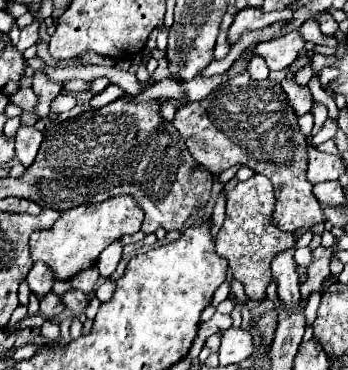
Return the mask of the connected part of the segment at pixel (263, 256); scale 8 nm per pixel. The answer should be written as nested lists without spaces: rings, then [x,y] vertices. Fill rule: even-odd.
[[[254,175],[248,181],[240,181],[226,195],[226,219],[216,235],[216,251],[230,263],[232,275],[246,289],[250,299],[264,299],[266,287],[272,279],[270,261],[278,251],[292,249],[296,243],[294,233],[286,233],[274,225],[274,191],[264,175]]]

